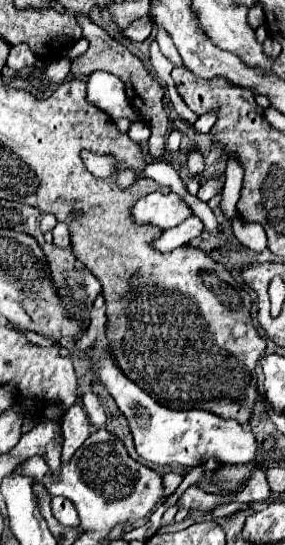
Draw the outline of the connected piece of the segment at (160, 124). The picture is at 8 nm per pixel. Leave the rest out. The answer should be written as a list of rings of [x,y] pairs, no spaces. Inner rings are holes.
[[[79,17],[77,21],[79,21],[81,29],[83,29],[83,37],[89,41],[89,49],[81,57],[77,57],[73,61],[73,67],[71,67],[73,75],[89,75],[89,73],[93,73],[97,69],[115,73],[125,83],[125,87],[129,91],[129,99],[139,109],[141,117],[153,129],[151,137],[149,137],[149,153],[153,157],[161,157],[163,151],[165,151],[165,133],[167,133],[167,127],[169,127],[169,117],[167,117],[165,99],[163,99],[163,87],[155,81],[155,77],[151,77],[151,73],[145,69],[145,65],[133,53],[129,53],[121,43],[117,43],[115,39],[111,39],[105,29],[101,29],[99,25],[95,25],[89,17]],[[137,99],[141,99],[143,103],[135,103]]]

